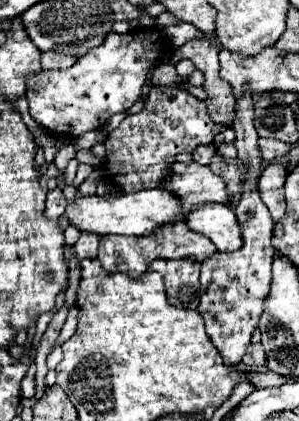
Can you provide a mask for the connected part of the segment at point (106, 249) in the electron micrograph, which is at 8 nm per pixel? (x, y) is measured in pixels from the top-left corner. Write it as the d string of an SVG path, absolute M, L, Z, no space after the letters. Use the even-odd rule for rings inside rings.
M175 222L175 226L159 226L159 230L151 232L149 236L143 236L143 238L123 238L117 234L103 236L101 244L99 244L99 256L97 258L107 272L125 272L131 278L139 278L153 260L191 258L195 262L203 262L215 252L217 250L207 236L189 230L189 226L185 222Z

